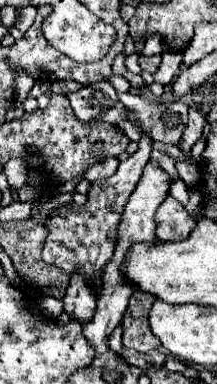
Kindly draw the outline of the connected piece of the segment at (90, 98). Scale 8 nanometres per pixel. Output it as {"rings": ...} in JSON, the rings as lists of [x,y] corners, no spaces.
{"rings":[[[100,81],[94,85],[86,85],[68,95],[68,101],[80,121],[90,121],[118,103],[118,93],[108,81]]]}

